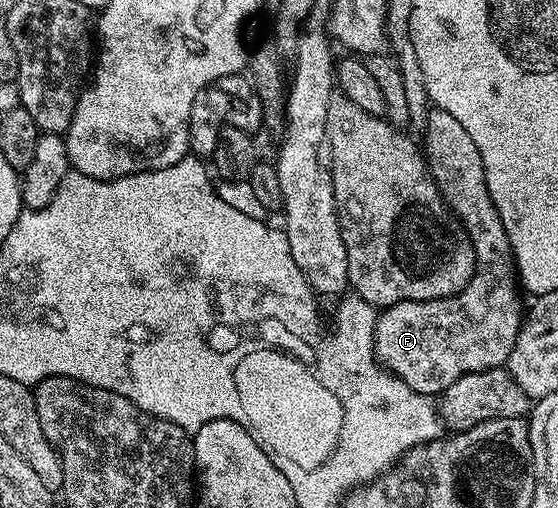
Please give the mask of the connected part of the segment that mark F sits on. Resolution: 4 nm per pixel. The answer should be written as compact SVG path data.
M437 107L431 109L424 137L426 137L426 142L424 141L426 159L430 165L432 178L439 186L440 193L449 208L459 216L461 224L472 239L472 245L476 251L476 275L478 276L476 284L480 284L480 288L484 288L484 284L488 284L488 288L494 286L496 296L500 296L500 300L496 300L496 308L500 308L500 324L496 324L496 344L468 344L468 340L464 340L464 332L460 332L460 328L452 324L452 308L444 308L444 304L427 304L425 300L399 300L397 304L383 309L377 315L376 358L380 362L380 367L397 376L402 382L406 382L406 386L410 386L415 392L421 392L423 396L435 397L466 374L507 365L510 350L520 333L522 306L520 310L521 293L518 291L518 276L514 271L512 246L508 241L502 218L496 209L496 203L492 201L492 195L486 186L482 154L478 154L478 146L474 146L474 138L466 134L458 118L446 114L446 110Z

